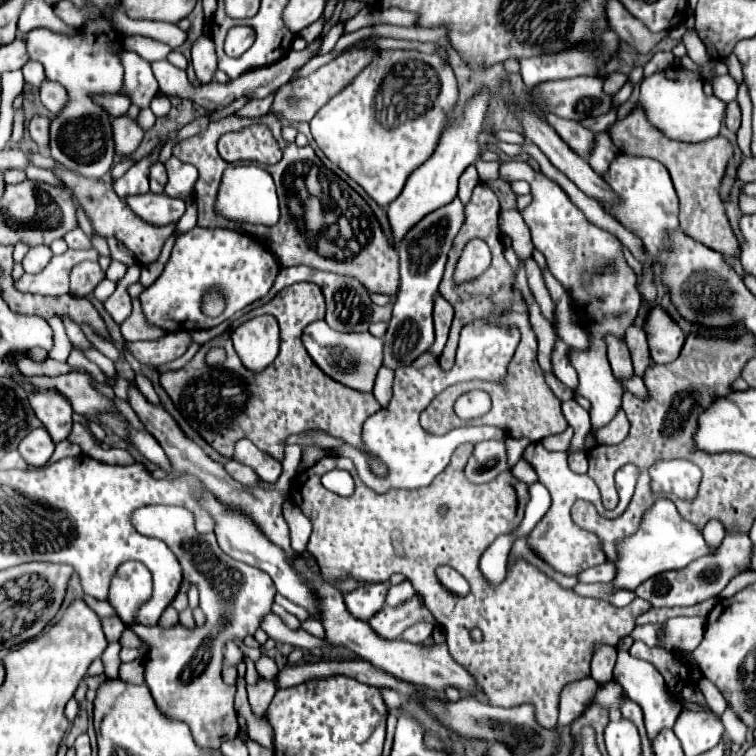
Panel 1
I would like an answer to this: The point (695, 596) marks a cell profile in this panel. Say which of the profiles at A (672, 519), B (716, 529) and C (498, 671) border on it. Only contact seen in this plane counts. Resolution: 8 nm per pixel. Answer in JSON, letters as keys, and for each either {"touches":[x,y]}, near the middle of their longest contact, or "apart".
{"A":{"touches":[678,569]},"B":{"touches":[722,540]},"C":{"touches":[673,606]}}

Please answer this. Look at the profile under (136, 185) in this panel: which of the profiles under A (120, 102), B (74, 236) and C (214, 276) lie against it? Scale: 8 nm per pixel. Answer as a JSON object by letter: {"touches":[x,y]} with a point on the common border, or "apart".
{"A":"apart","B":"apart","C":"apart"}

